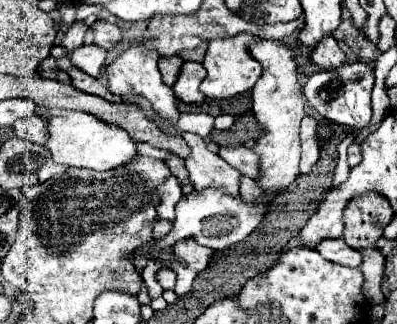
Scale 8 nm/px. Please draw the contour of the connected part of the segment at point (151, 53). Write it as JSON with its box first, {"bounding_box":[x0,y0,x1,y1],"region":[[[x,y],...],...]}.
{"bounding_box":[106,39,180,121],"region":[[[140,39],[140,41],[130,43],[130,45],[114,59],[114,63],[110,63],[110,65],[106,67],[108,89],[110,89],[112,93],[118,93],[124,101],[134,101],[136,97],[144,97],[144,99],[148,99],[148,101],[152,103],[154,111],[156,111],[160,117],[170,119],[170,121],[176,121],[180,113],[178,113],[178,109],[176,109],[176,101],[174,101],[172,87],[164,85],[156,63],[158,63],[158,51],[152,49],[152,47],[146,47],[146,39]]]}

